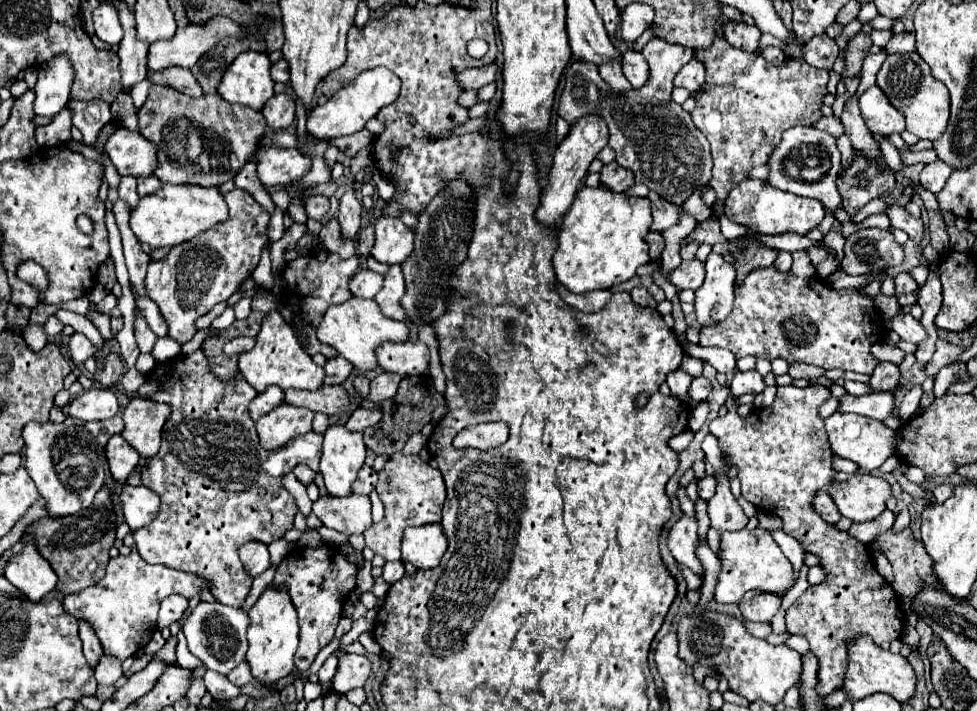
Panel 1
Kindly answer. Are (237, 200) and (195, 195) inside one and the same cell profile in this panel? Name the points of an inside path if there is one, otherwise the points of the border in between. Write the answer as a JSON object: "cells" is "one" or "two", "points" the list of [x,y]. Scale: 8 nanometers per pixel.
{"cells":"two","points":[[175,246],[191,241],[194,237],[200,236],[200,233],[208,232],[208,229],[213,229],[216,225],[228,220],[229,209],[224,195]]}

